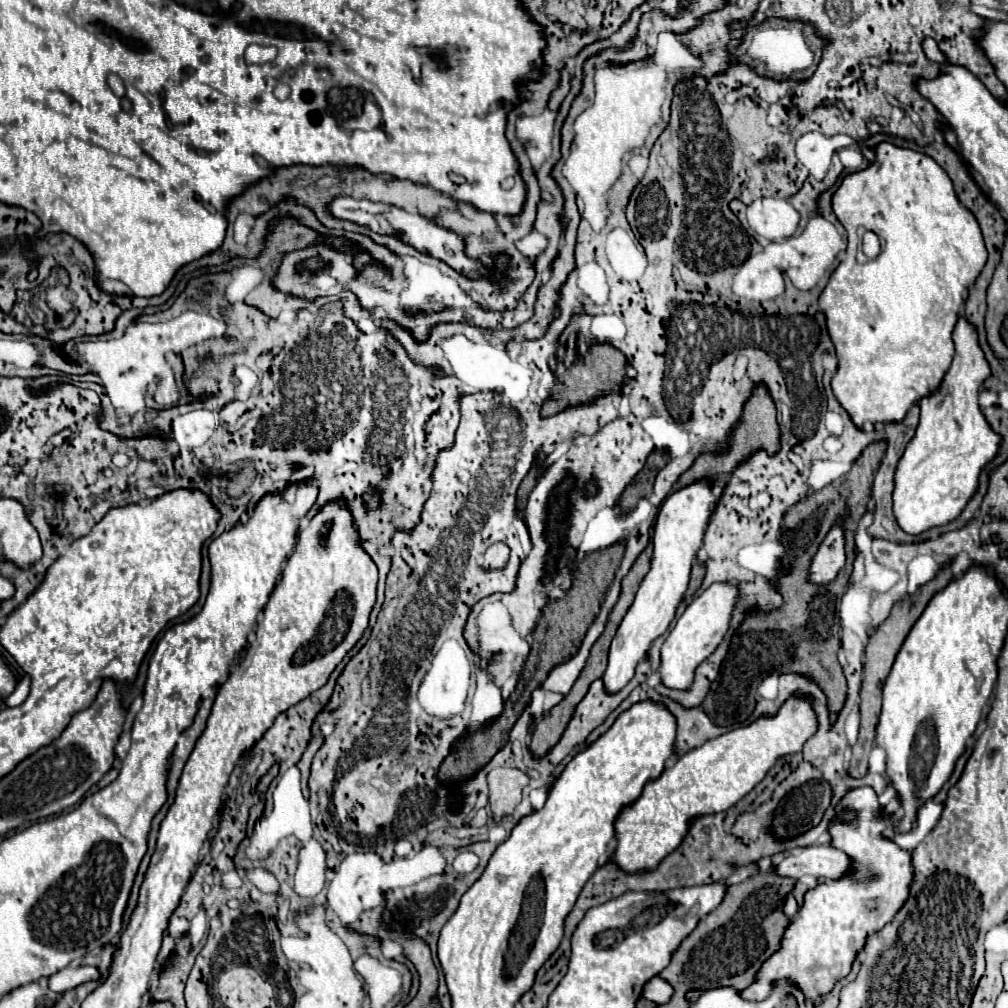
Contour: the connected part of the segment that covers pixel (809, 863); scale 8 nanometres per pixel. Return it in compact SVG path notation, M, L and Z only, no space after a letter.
M808 845L800 853L784 857L774 865L774 873L780 877L800 879L802 875L822 877L824 881L836 881L848 869L848 857L830 845Z

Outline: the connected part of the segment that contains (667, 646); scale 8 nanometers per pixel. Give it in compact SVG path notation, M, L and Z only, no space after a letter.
M716 581L712 583L702 595L698 595L682 613L682 617L676 621L676 627L670 631L662 645L662 663L660 663L660 675L662 683L670 689L688 689L694 679L694 669L714 653L714 649L722 643L730 621L734 607L740 599L740 589L734 581Z

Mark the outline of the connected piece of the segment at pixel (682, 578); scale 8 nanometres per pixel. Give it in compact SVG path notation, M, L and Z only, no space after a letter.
M702 477L692 481L690 485L674 491L662 505L656 525L654 525L654 551L650 559L650 571L642 579L634 603L630 605L626 617L622 619L608 655L608 667L604 673L604 685L610 693L622 689L634 675L638 661L642 661L650 649L650 643L660 637L668 625L672 623L678 603L684 597L684 591L690 581L692 563L696 561L696 553L704 541L704 533L714 515L712 505L718 501L716 481L710 477Z

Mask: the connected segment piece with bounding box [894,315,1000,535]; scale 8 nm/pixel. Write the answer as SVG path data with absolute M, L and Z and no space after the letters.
M960 315L952 339L956 345L952 365L940 385L930 395L922 397L916 435L908 443L896 469L894 515L898 525L910 535L918 535L936 525L946 525L958 517L976 491L980 469L996 455L1000 443L1000 435L990 429L978 407L978 391L990 375L986 355L980 349L978 331Z

